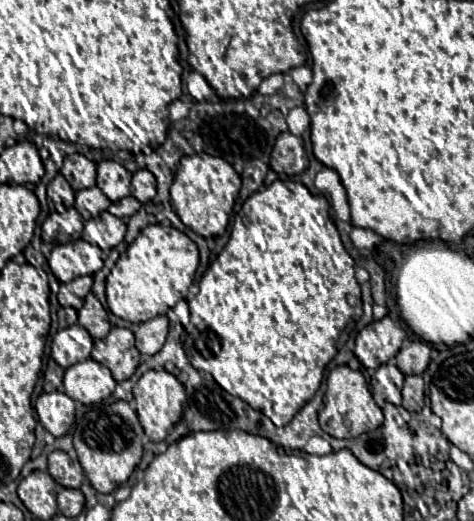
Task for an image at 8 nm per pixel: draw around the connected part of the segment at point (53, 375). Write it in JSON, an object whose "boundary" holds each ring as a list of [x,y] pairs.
{"boundary":[[[49,360],[47,370],[45,370],[45,392],[63,390],[63,374],[65,374],[65,370],[59,364],[55,364],[53,360]]]}

